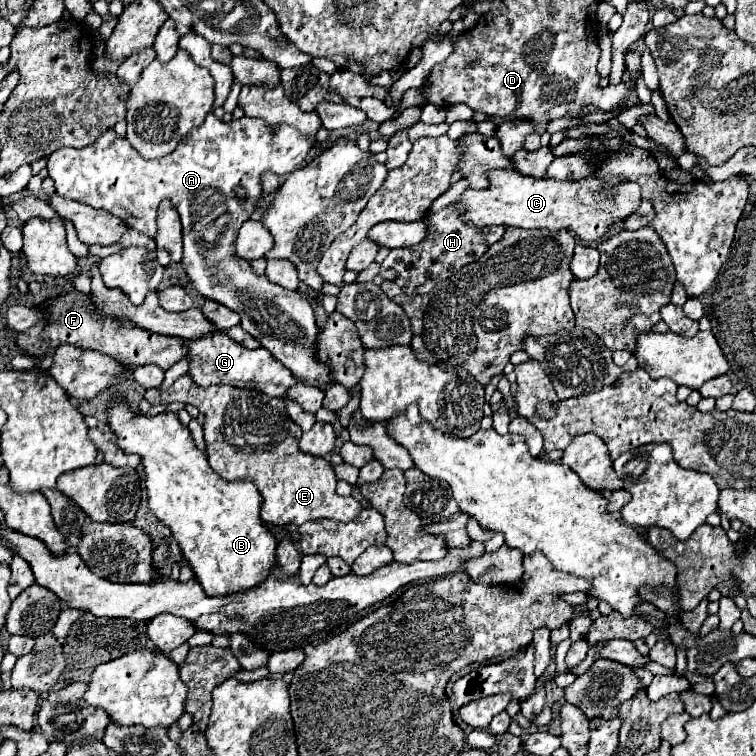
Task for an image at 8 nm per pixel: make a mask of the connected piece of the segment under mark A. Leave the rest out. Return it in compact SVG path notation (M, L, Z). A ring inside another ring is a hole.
M208 114L204 124L190 130L176 150L164 158L146 160L126 138L106 130L86 148L56 150L50 154L46 168L60 196L106 210L124 220L126 226L152 238L156 234L156 208L164 198L170 198L180 212L184 228L182 268L198 294L238 312L240 326L290 368L294 376L326 390L332 378L328 362L316 358L318 326L310 302L300 292L286 290L256 274L248 260L230 262L236 258L234 240L238 228L250 220L260 200L260 176L264 172L286 176L298 170L316 144L314 138L300 134L288 124L270 128L260 118L240 118L226 124Z

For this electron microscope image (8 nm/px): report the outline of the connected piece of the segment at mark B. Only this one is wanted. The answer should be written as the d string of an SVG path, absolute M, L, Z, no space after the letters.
M114 400L108 408L108 422L112 432L118 438L120 448L128 454L138 454L142 458L146 470L146 488L148 488L148 504L150 510L170 528L172 536L182 548L184 558L194 570L196 580L204 588L208 596L226 596L234 592L246 592L248 588L256 588L262 580L272 574L276 566L276 538L260 520L262 496L258 488L250 480L224 480L218 476L206 460L206 452L198 450L190 430L182 426L176 414L158 414L158 416L142 416L132 414L128 404Z

